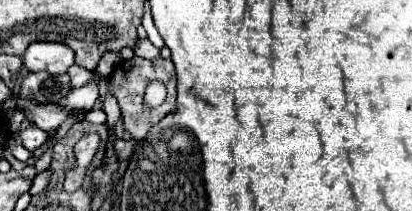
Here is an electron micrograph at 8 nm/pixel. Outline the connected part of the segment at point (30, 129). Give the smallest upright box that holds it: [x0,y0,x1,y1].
[19,124,49,152]

